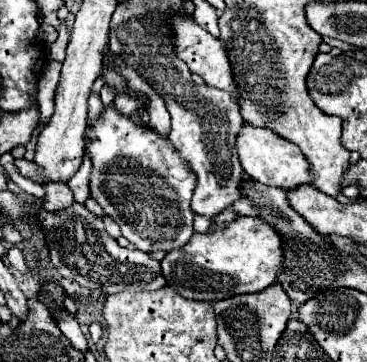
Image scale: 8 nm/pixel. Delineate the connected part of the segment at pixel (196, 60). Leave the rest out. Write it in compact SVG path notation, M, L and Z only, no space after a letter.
M180 17L180 21L172 23L172 39L176 45L176 57L182 57L182 61L190 67L190 71L200 75L206 85L216 87L216 89L224 89L234 97L238 95L238 87L232 79L232 69L230 69L224 45L218 37L210 35L206 29L196 25L192 17Z

